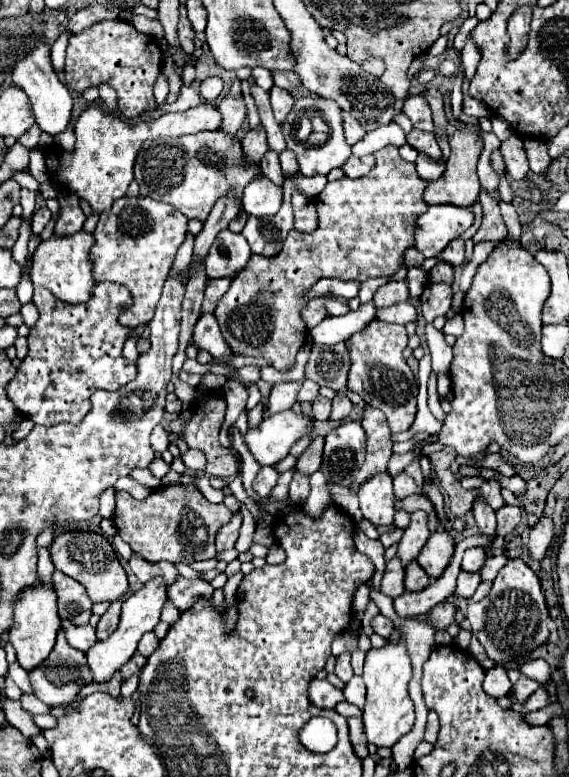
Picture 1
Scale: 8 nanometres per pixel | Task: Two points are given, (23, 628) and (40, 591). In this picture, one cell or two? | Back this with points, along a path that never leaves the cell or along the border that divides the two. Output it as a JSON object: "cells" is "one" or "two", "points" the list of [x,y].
{"cells":"one","points":[[24,620]]}

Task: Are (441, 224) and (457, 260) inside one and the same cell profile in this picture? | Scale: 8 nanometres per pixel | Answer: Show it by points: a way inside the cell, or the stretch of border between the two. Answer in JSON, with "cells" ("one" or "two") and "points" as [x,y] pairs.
{"cells":"two","points":[[438,257],[449,242],[460,238]]}

